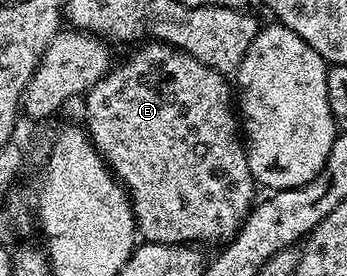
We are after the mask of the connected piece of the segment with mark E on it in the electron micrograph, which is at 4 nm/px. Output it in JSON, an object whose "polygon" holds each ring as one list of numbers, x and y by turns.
{"polygon":[[148,41,140,47,125,63,117,62,109,71,108,76,92,90,96,95,96,115,86,115,86,130,92,139,104,162,112,168,113,175,124,184,124,190,128,192,132,200,132,212,136,217,136,225,139,234,149,243,186,243,189,245,200,245,204,243,216,243,219,239,228,241,239,231,248,212,252,210,257,202,258,184,252,178,250,165,248,164,248,153,242,142,241,132,238,130,238,115,234,110,234,91,228,88,228,83,221,72,207,67,185,51,177,51,169,43,163,41]]}

